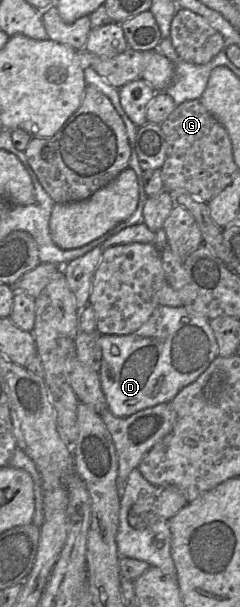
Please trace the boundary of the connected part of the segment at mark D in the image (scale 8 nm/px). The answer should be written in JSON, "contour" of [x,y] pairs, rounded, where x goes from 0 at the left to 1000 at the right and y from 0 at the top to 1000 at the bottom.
{"contour":[[[658,504],[621,527],[538,552],[421,552],[425,595],[413,611],[446,671],[488,687],[533,687],[583,675],[713,662],[779,634],[804,631],[913,586],[913,572],[871,526],[808,519],[775,506]]]}

